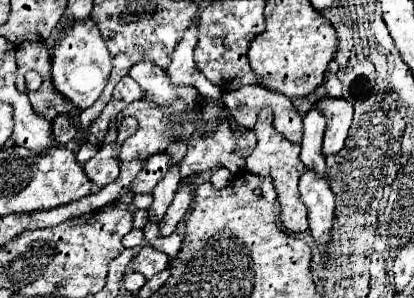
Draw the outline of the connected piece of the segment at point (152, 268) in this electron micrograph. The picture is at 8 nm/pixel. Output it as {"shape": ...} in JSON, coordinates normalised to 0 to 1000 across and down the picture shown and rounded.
{"shape":[[[341,829],[341,842],[321,869],[321,903],[336,909],[350,936],[365,936],[370,923],[389,916],[403,889],[408,889],[408,862],[370,829]]]}

